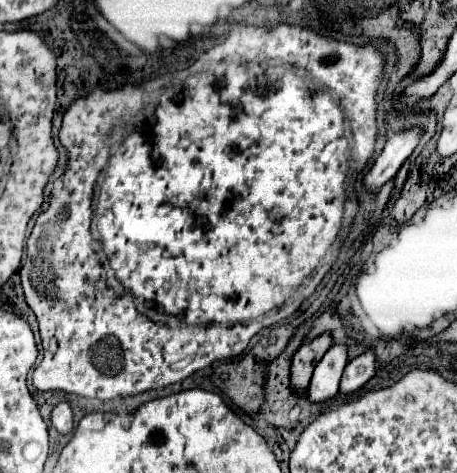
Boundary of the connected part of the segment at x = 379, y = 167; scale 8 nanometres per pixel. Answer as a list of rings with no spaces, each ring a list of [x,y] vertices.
[[[412,127],[412,129],[404,129],[396,135],[392,135],[386,141],[386,147],[382,151],[382,155],[374,161],[372,169],[368,171],[368,175],[364,177],[364,183],[370,189],[382,187],[388,179],[392,179],[400,165],[412,155],[412,151],[416,149],[418,141],[422,137],[422,129],[420,127]]]

